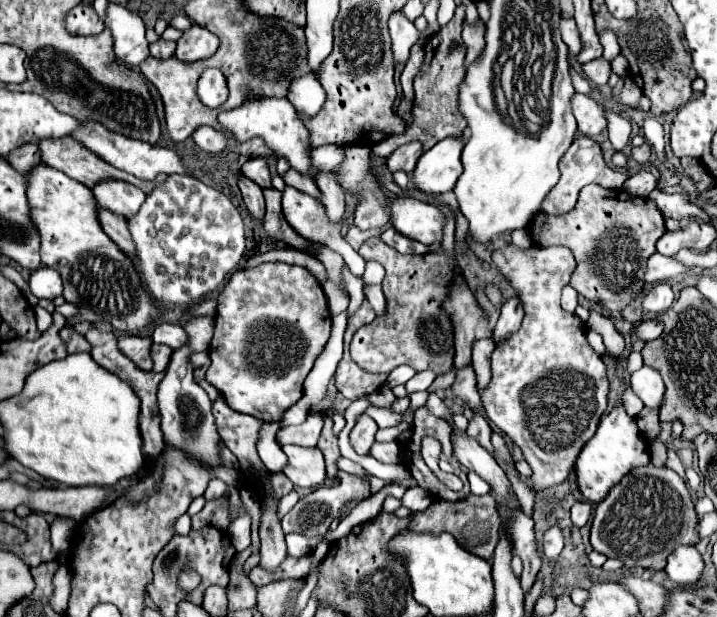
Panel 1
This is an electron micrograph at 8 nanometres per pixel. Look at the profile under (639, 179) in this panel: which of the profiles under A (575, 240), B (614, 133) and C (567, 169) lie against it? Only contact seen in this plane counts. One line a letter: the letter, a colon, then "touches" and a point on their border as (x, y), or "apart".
A: touches (633, 195)
B: apart
C: touches (624, 181)

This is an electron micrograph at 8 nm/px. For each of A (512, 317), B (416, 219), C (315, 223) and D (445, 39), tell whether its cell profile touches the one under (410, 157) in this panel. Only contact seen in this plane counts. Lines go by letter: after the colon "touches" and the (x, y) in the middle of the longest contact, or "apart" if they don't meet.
A: apart
B: apart
C: apart
D: touches (404, 144)

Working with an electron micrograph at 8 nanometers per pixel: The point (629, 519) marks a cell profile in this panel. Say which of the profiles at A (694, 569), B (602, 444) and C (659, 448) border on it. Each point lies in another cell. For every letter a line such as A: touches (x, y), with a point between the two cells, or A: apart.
A: touches (672, 551)
B: touches (608, 492)
C: touches (656, 465)

